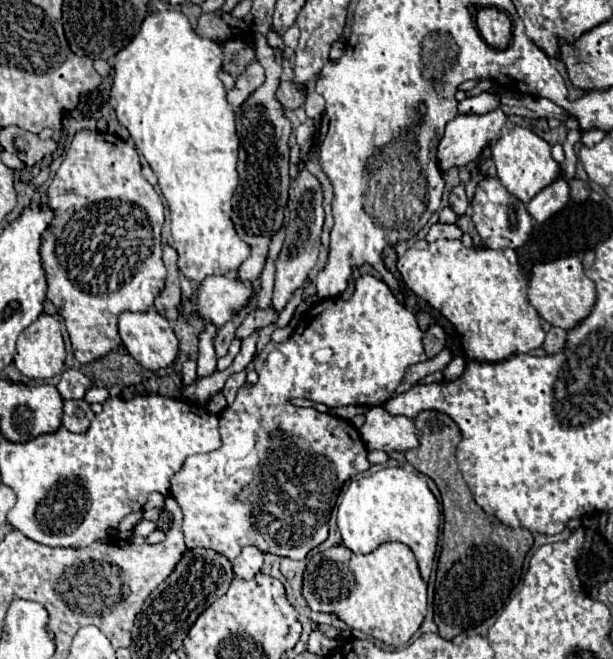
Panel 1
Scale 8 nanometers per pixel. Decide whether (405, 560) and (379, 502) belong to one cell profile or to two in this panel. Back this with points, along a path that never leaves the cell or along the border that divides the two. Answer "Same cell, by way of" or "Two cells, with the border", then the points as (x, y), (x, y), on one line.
Two cells, with the border (342, 544), (348, 550), (353, 551), (353, 553), (369, 554), (377, 549), (379, 545), (389, 541), (404, 543), (415, 554), (421, 577), (427, 582)

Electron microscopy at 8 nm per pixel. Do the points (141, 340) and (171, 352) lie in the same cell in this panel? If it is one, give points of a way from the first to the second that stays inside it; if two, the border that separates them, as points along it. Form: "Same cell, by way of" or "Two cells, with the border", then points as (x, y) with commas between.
Same cell, by way of (145, 340)

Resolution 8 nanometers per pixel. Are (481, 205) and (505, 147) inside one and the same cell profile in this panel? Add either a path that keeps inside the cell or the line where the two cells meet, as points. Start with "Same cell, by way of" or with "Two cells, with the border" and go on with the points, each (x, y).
Two cells, with the border (497, 177), (511, 195), (520, 199), (527, 206)

